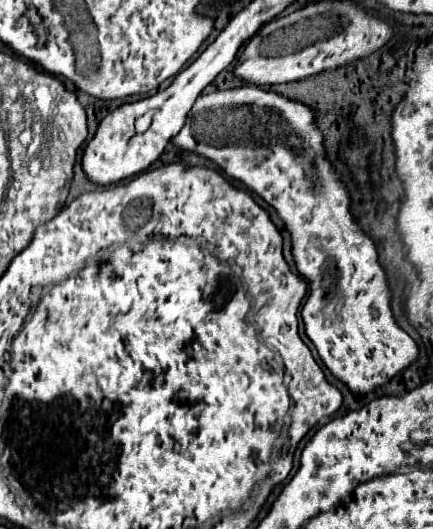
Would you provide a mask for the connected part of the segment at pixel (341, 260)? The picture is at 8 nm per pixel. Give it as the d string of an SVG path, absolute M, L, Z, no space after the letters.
M244 85L226 91L214 91L200 95L192 105L188 119L178 135L170 143L178 149L198 153L216 163L228 177L244 183L250 191L258 193L268 205L272 205L280 219L286 223L292 235L292 253L298 273L308 281L310 291L302 309L302 319L308 337L314 341L326 367L346 383L354 393L368 393L390 381L396 373L408 367L416 355L416 343L402 331L390 309L390 291L386 275L378 265L378 253L354 223L350 213L350 197L334 171L326 161L322 133L316 127L316 111L304 107L298 101L290 101L284 95L264 91L254 85Z

